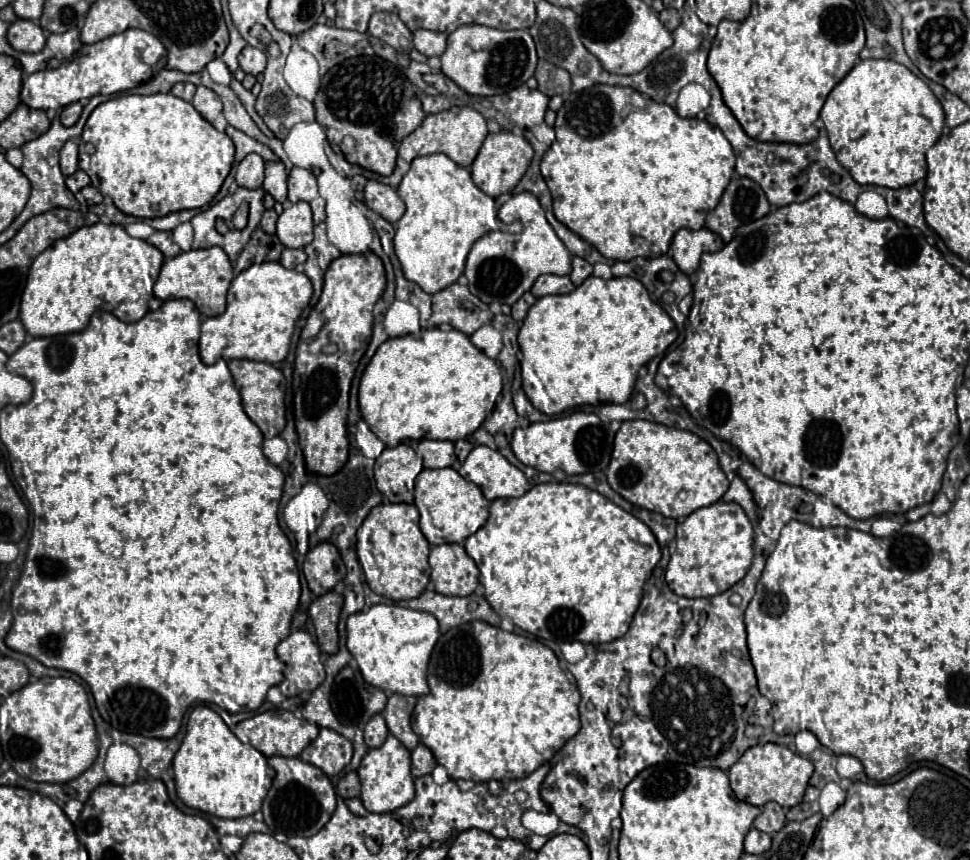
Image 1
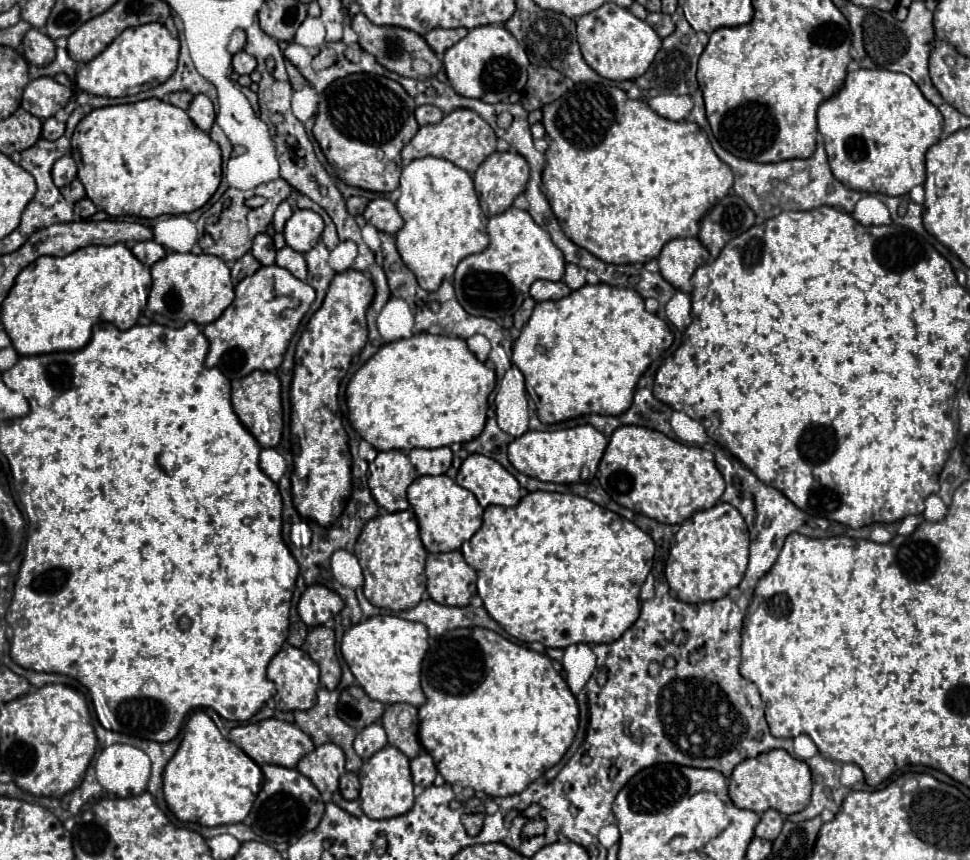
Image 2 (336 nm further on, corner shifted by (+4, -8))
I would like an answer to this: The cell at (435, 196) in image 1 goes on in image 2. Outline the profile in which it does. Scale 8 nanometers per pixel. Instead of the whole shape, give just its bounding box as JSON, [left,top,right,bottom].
[395,157,489,291]

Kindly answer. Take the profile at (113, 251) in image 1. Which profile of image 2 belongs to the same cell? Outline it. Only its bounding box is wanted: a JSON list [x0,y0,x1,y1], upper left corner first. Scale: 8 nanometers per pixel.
[1,243,151,355]

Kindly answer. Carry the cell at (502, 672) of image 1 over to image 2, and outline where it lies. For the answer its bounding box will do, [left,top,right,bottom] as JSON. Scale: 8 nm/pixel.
[419,629,577,797]

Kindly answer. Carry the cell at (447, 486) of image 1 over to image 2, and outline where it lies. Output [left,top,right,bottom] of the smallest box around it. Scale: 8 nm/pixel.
[407,475,483,553]

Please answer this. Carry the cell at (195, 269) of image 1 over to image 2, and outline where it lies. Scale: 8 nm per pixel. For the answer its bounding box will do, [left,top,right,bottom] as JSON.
[147,253,235,327]

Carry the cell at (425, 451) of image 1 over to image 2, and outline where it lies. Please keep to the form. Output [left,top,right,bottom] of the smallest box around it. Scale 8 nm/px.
[409,447,453,475]

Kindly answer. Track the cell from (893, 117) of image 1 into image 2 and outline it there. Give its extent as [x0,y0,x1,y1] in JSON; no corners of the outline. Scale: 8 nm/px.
[817,71,943,195]

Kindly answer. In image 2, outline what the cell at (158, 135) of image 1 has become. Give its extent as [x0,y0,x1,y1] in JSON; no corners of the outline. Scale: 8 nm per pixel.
[73,99,221,219]

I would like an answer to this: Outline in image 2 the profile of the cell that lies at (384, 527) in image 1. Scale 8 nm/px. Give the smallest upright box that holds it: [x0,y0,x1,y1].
[357,509,427,611]

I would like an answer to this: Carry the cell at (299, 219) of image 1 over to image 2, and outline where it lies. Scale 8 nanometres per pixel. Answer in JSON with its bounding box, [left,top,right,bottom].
[283,209,323,253]

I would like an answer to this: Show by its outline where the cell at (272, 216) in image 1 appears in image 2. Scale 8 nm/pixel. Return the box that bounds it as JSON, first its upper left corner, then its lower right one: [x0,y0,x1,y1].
[251,233,275,265]

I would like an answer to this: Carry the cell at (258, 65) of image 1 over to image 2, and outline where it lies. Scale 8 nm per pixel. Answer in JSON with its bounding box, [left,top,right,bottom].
[233,51,257,75]

